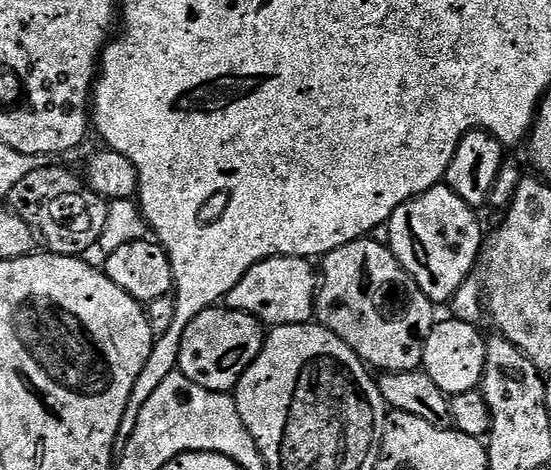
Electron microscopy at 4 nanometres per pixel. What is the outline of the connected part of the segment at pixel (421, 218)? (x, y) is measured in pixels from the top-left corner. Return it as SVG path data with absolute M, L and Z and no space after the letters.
M442 183L403 203L388 219L389 248L431 302L452 302L455 291L463 287L477 264L483 236L473 213L474 206L463 203L455 191Z

